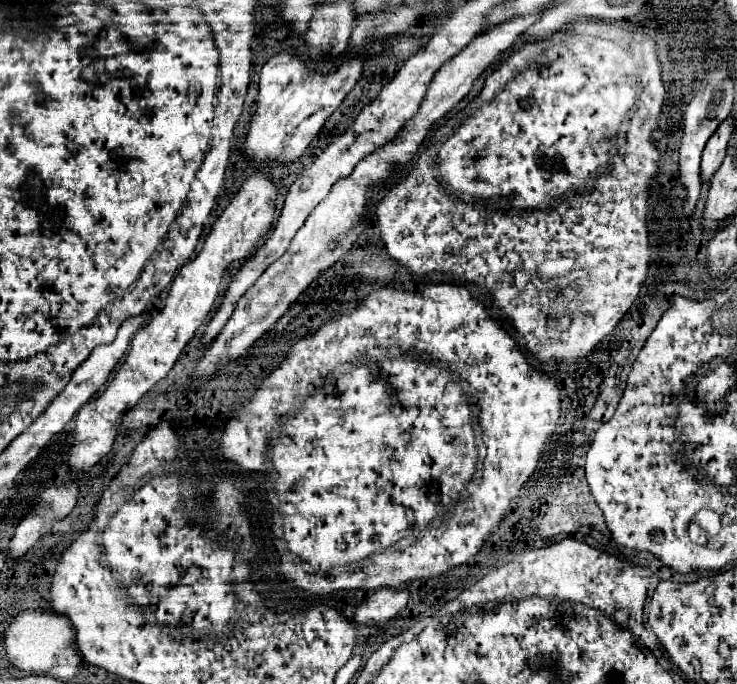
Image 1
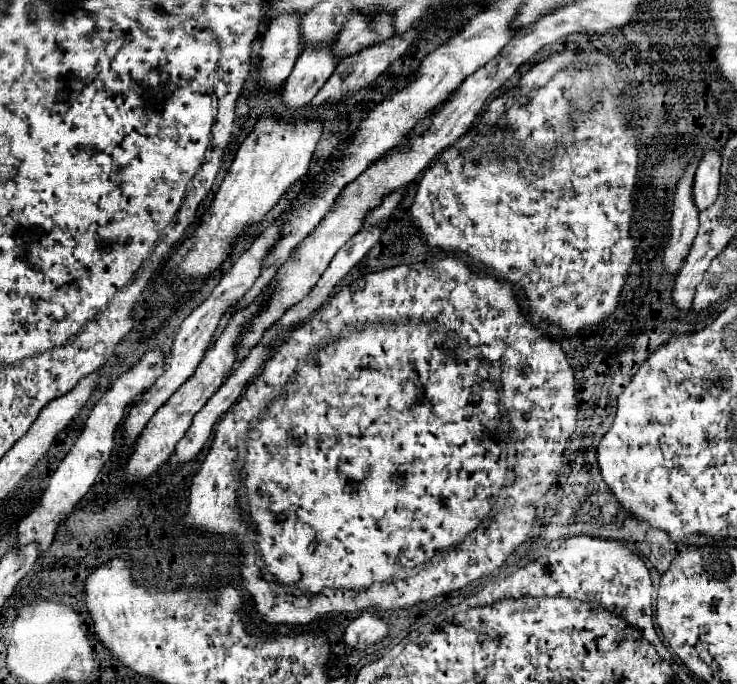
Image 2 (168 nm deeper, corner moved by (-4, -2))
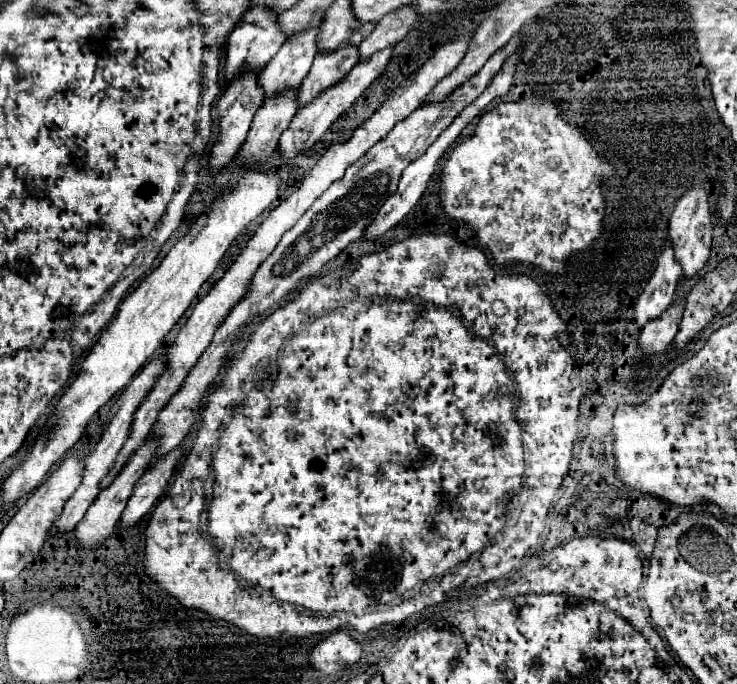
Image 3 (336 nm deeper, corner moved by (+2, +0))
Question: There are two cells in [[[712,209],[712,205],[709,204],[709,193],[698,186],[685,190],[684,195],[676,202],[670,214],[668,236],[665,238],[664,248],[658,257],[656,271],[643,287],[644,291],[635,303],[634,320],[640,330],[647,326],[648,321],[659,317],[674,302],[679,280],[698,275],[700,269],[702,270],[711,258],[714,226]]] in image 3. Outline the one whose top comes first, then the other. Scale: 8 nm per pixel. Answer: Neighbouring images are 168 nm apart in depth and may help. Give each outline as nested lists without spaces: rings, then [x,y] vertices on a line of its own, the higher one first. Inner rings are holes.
[[[695,186],[691,190],[685,190],[670,214],[667,234],[672,239],[675,257],[683,270],[683,278],[689,279],[698,275],[700,269],[702,270],[711,258],[714,226],[712,209],[709,193],[702,187]]]
[[[667,236],[665,241],[657,260],[656,271],[643,287],[644,291],[635,303],[634,320],[640,330],[674,302],[676,285],[683,278],[683,270],[675,257],[672,239]]]

